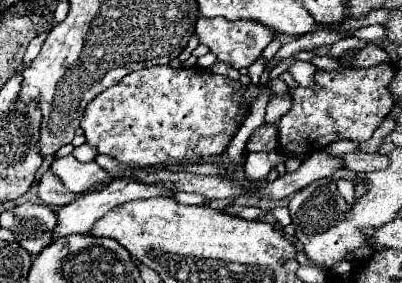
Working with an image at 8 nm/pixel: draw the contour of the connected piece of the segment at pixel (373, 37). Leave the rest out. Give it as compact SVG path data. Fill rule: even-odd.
M379 24L369 25L369 27L359 27L351 33L351 37L365 39L365 41L377 41L377 39L386 40L386 30Z

